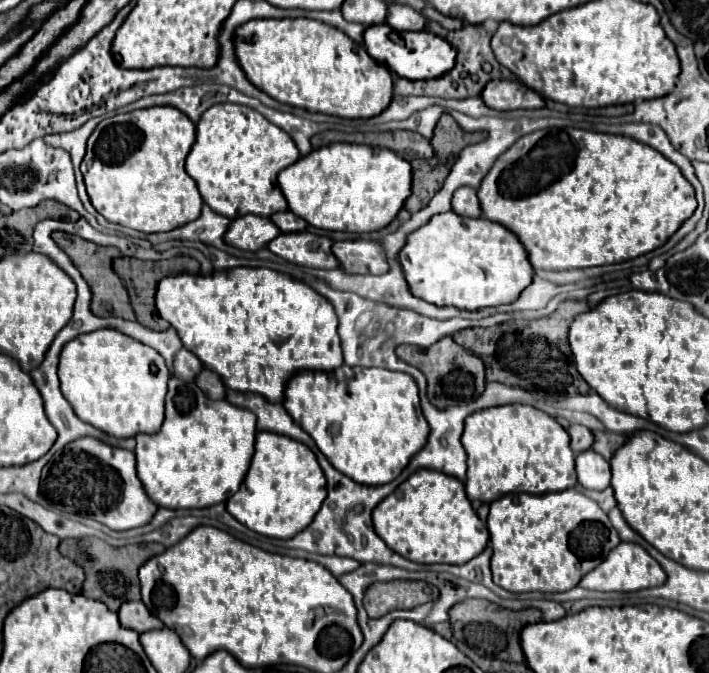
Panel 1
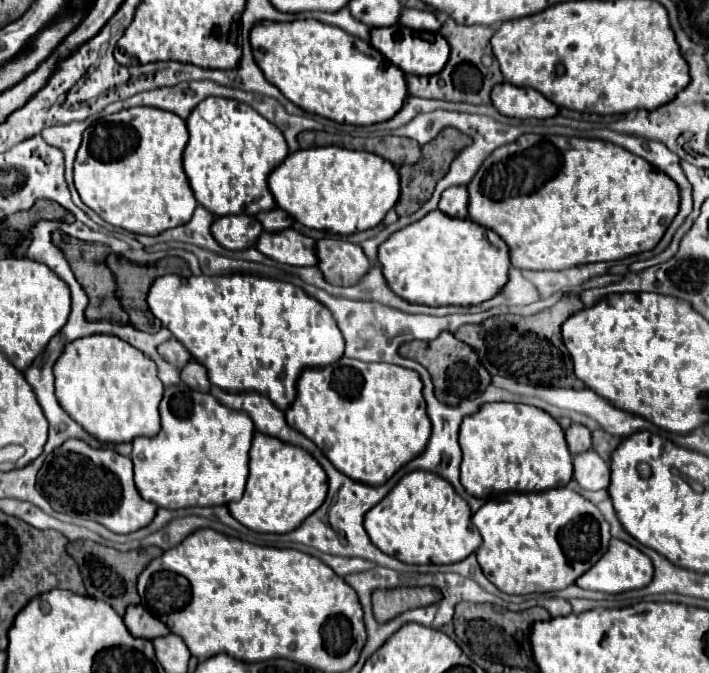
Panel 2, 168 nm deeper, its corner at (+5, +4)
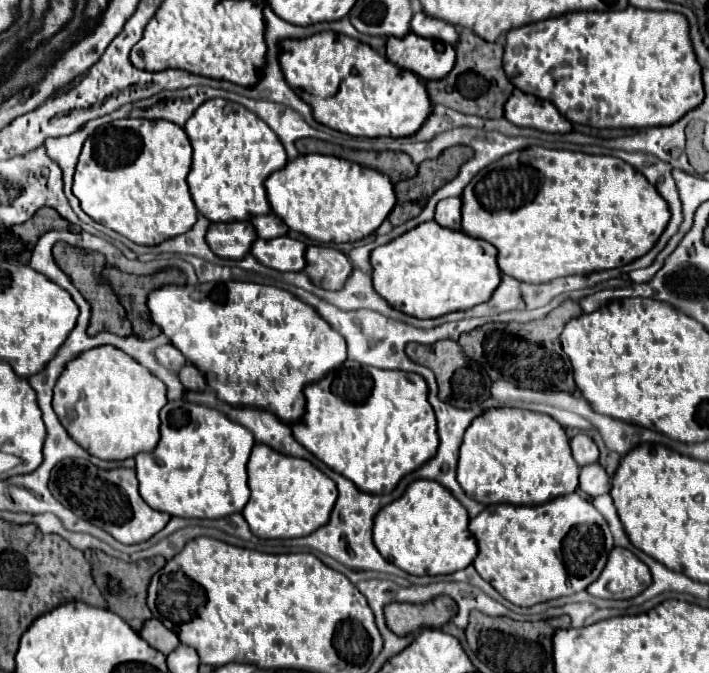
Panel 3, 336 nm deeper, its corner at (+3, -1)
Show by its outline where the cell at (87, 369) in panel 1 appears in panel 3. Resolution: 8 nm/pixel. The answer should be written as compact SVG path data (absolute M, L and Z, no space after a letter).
M97 346L67 362L53 394L53 410L63 428L79 446L103 460L151 452L159 442L159 410L165 404L165 384L115 346Z

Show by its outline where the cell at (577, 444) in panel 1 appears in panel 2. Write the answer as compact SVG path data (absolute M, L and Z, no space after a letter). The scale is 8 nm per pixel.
M573 423L565 435L567 435L567 445L571 455L579 455L591 449L591 431L587 427Z

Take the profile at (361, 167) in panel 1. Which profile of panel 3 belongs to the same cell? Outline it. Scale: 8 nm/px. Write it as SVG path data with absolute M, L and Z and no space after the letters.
M307 154L295 160L289 160L285 168L277 170L267 178L265 190L273 212L279 214L279 218L283 218L283 222L287 222L291 230L301 232L307 238L317 242L335 242L335 244L357 242L373 234L395 204L393 184L383 172L361 166L357 162L337 158L337 156L323 156L323 154Z

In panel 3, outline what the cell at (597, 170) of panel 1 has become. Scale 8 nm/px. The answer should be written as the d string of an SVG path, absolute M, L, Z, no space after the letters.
M529 146L517 152L511 152L507 156L503 156L501 160L489 164L487 168L483 168L471 182L469 186L463 190L461 194L463 200L463 232L473 236L473 238L481 238L491 242L497 250L497 262L503 274L509 274L513 278L517 278L519 282L529 282L529 284L543 284L543 282L551 282L555 278L561 276L571 276L571 274L591 274L597 270L609 270L609 268L619 268L625 266L629 262L633 262L635 258L641 258L643 254L647 254L655 242L659 240L659 236L663 234L671 212L667 210L667 202L663 202L661 194L655 190L655 186L651 186L651 182L647 182L647 178L643 178L635 168L631 168L627 162L615 158L615 156L591 156L591 154L583 154L583 152L573 152L573 150L549 150L543 146Z

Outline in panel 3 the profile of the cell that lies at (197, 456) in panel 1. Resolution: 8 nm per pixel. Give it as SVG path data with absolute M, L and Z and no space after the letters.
M185 398L167 402L161 410L159 446L151 452L139 452L135 456L139 494L151 508L181 518L223 518L241 512L251 496L247 486L247 460L253 446L253 434L245 426L231 422L223 412Z

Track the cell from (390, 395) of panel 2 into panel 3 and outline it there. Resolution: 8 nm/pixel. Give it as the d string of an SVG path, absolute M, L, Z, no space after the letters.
M345 360L345 364L333 368L319 382L307 384L303 392L307 398L307 408L303 418L291 426L295 440L299 440L331 470L355 482L355 486L363 492L389 494L405 474L417 470L435 456L439 444L435 414L427 402L427 384L419 374L381 370Z

